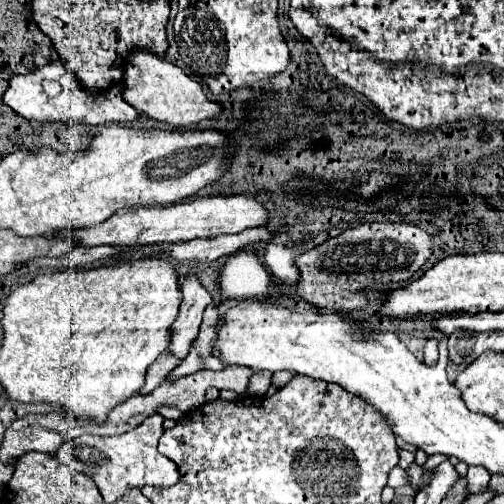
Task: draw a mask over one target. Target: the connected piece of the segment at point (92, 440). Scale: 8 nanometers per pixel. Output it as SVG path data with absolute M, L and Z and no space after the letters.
M155 413L147 417L139 427L123 435L113 435L113 437L81 435L77 439L71 439L59 447L55 457L61 463L69 465L71 469L77 469L89 475L95 481L97 489L101 491L103 499L107 503L115 503L133 487L141 489L143 485L153 485L153 487L165 489L179 479L177 465L157 451L157 441L161 435L163 435L163 417Z

